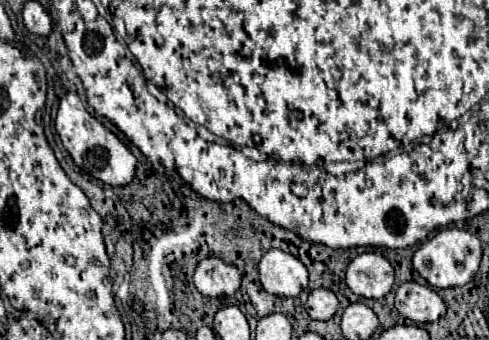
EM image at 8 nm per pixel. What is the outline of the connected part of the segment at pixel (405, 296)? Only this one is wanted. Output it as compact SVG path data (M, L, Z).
M418 282L400 284L394 306L404 318L410 318L418 324L434 322L446 312L444 300L430 286L422 286Z

